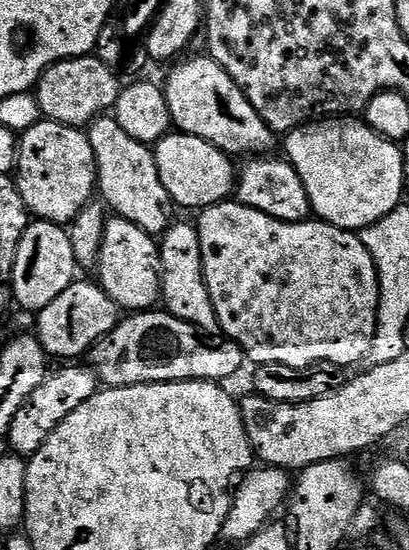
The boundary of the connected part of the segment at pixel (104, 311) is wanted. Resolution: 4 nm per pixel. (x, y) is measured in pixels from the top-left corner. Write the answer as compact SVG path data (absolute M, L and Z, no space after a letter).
M76 279L68 287L68 291L63 291L60 295L56 295L56 299L52 299L52 303L48 303L48 307L37 310L38 330L36 336L42 345L42 350L51 358L54 357L70 357L66 359L78 359L81 355L89 354L94 344L104 335L108 335L118 325L120 320L120 310L114 304L113 299L102 290L101 284L95 283L93 280L82 281Z

